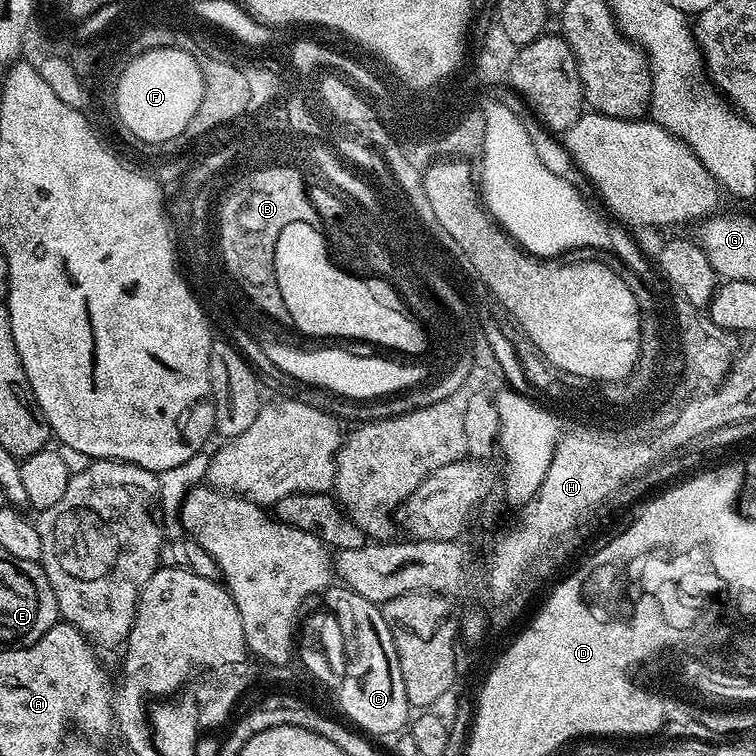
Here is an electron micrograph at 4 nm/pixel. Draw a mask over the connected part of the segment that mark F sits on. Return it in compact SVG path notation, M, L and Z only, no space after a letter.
M150 49L132 60L117 78L118 110L115 115L124 123L132 136L137 136L144 146L164 143L186 130L194 110L202 102L204 83L202 71L194 58L180 49Z

